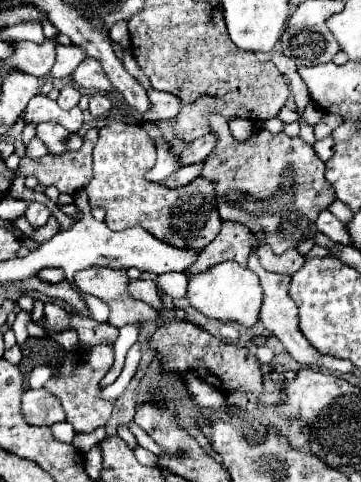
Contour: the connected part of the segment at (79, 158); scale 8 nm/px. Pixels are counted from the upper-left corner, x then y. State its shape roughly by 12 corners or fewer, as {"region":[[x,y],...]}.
{"region":[[97,131],[79,151],[41,159],[23,157],[17,175],[73,195],[93,175]]}

